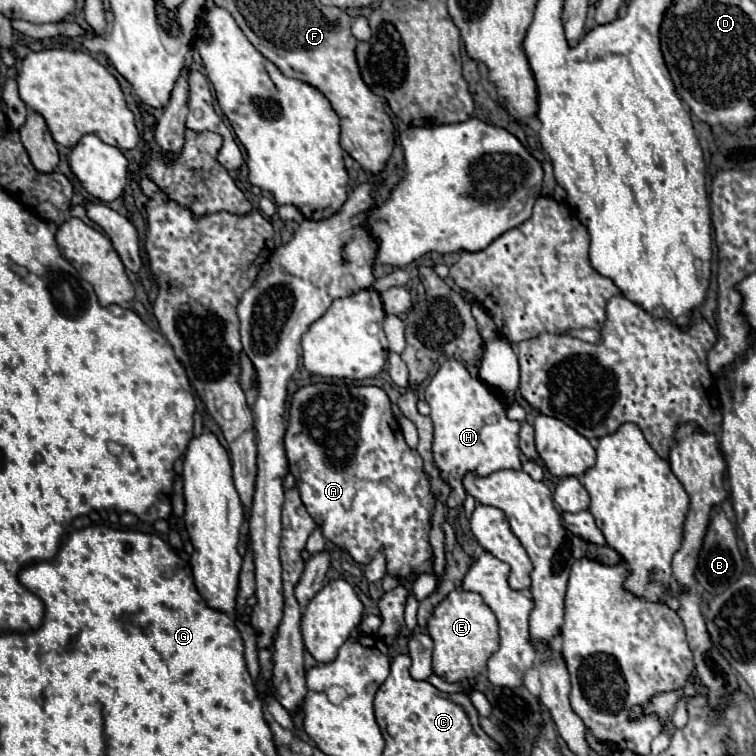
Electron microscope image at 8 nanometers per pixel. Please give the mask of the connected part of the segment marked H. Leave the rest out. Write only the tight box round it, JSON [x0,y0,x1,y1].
[423,360,521,508]

